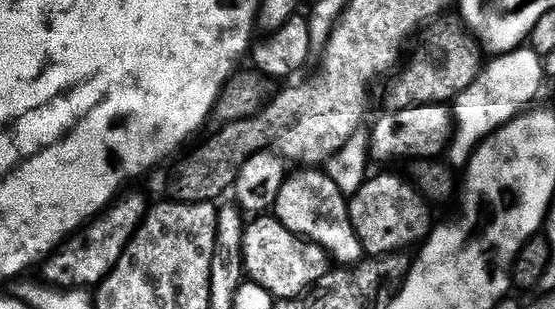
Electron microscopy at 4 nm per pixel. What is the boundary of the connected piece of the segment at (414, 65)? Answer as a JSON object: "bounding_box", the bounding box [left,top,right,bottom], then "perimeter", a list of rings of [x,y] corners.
{"bounding_box":[385,17,484,111],"perimeter":[[[443,17],[432,22],[422,32],[423,44],[412,53],[411,60],[409,55],[406,60],[407,68],[405,63],[402,70],[394,76],[395,84],[387,91],[387,105],[385,105],[387,111],[450,104],[450,99],[455,99],[458,95],[460,98],[480,75],[484,52],[481,50],[479,40],[464,24],[462,27],[461,24],[447,18]]]}

